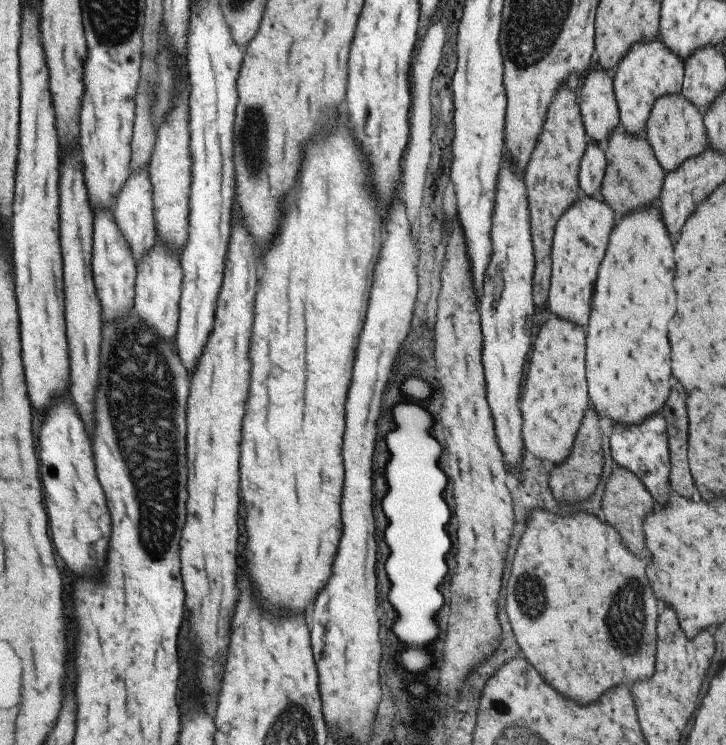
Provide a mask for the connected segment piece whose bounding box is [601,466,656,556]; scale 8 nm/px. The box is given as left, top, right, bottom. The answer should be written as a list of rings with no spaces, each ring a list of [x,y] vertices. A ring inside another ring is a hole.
[[[617,467],[613,470],[605,483],[601,510],[605,516],[607,524],[613,524],[615,528],[619,528],[621,534],[621,542],[625,544],[625,548],[635,554],[641,556],[643,552],[643,532],[641,532],[641,524],[647,513],[655,509],[656,505],[651,498],[650,492],[643,486],[643,483],[627,469]],[[627,530],[627,532],[625,532]]]

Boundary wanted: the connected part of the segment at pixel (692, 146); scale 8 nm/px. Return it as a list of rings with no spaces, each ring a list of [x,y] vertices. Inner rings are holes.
[[[680,92],[675,95],[663,95],[654,100],[643,136],[664,173],[678,169],[687,159],[697,157],[708,146],[702,112],[685,100]]]

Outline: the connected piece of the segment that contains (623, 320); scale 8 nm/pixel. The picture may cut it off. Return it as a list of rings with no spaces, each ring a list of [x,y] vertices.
[[[639,210],[629,216],[625,216],[609,234],[605,258],[597,270],[597,280],[593,286],[593,302],[591,302],[591,312],[589,312],[589,322],[587,322],[587,352],[585,352],[585,376],[587,376],[587,392],[589,392],[589,406],[595,408],[595,414],[609,418],[611,422],[630,427],[631,425],[641,424],[647,417],[657,412],[663,402],[669,396],[669,342],[667,342],[667,320],[671,320],[675,312],[675,292],[671,286],[673,280],[673,258],[671,258],[671,240],[661,224],[661,220],[655,216],[655,210]]]

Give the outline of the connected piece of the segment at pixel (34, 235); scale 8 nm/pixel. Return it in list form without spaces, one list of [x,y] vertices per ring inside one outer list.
[[[23,8],[19,42],[19,154],[15,166],[11,240],[25,388],[31,408],[43,414],[51,400],[67,392],[69,366],[63,334],[61,250],[57,234],[57,136],[47,92],[47,68],[43,66],[43,48],[37,32],[37,14],[31,8]]]

